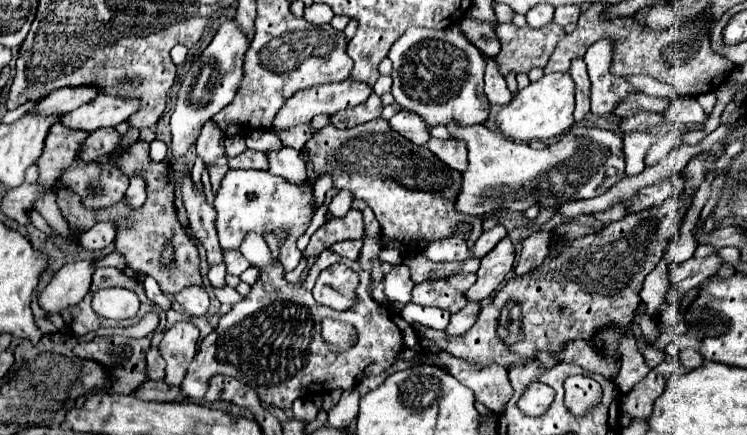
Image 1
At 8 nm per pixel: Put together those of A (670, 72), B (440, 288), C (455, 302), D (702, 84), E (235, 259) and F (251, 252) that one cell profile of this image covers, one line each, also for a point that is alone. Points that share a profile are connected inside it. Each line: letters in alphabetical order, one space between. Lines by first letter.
A D
B C
E
F

